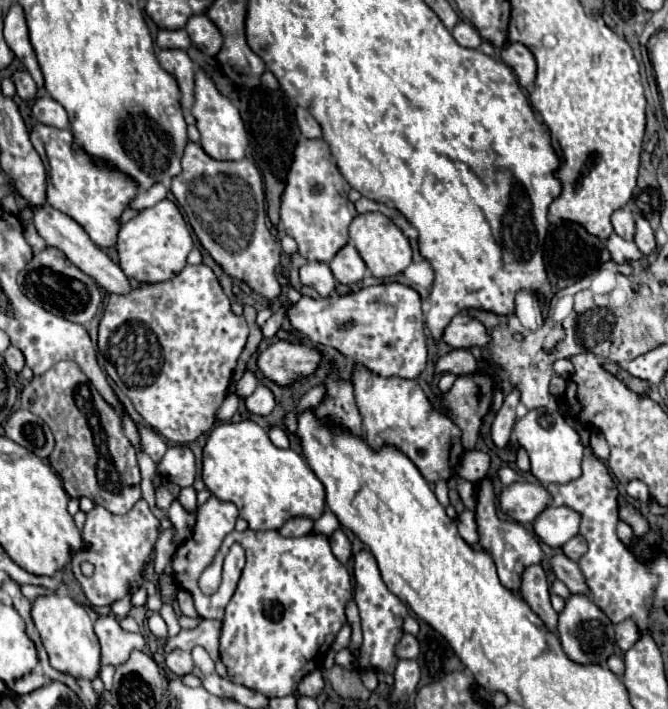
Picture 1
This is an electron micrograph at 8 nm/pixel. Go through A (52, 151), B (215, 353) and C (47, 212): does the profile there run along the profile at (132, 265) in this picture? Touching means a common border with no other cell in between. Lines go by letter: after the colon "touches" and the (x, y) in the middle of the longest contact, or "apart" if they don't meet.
A: touches (116, 237)
B: touches (161, 280)
C: touches (123, 272)

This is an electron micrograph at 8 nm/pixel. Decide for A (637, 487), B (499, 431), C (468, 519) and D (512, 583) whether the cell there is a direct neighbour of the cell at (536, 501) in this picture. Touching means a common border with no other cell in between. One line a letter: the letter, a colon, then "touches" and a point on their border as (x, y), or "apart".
A: apart
B: apart
C: apart
D: touches (504, 515)

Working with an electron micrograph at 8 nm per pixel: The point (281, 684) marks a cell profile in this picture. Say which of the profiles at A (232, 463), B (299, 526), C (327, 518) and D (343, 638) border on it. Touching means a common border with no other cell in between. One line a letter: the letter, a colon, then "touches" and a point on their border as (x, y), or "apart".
A: touches (262, 529)
B: touches (292, 536)
C: touches (322, 533)
D: touches (338, 632)

